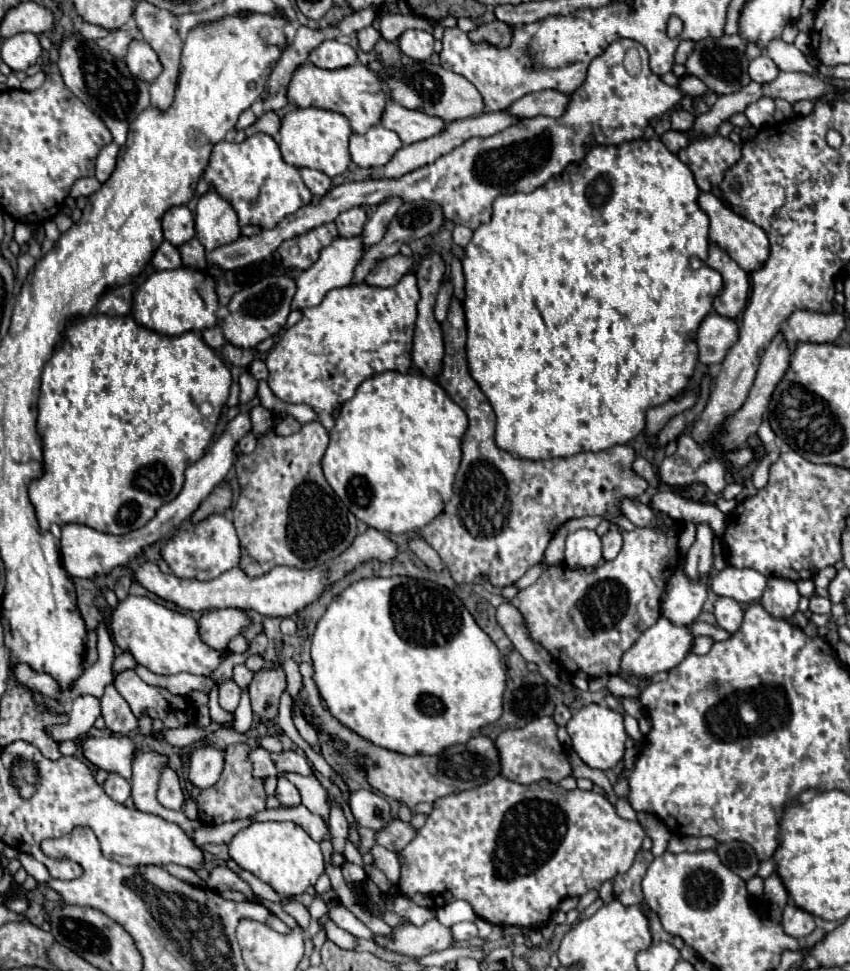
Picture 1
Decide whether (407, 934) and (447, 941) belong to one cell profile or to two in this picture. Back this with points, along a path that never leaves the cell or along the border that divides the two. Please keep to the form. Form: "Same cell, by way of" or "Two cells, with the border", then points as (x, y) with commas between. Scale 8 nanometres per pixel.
Same cell, by way of (442, 936)

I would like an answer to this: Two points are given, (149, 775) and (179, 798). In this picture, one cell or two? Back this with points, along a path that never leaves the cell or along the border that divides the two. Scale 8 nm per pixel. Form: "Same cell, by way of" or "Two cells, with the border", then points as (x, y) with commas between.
Two cells, with the border (167, 764), (161, 771), (157, 799), (167, 809), (182, 810)

